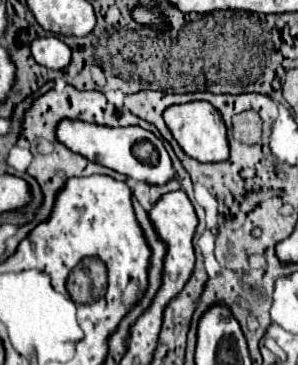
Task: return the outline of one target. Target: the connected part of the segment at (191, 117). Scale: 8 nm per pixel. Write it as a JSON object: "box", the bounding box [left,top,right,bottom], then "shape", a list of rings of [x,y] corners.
{"box":[163,102,229,162],"shape":[[[189,102],[171,106],[163,114],[171,134],[183,148],[183,152],[199,162],[223,162],[229,158],[229,140],[227,140],[227,126],[223,122],[223,116],[217,108],[213,108],[209,102]]]}

